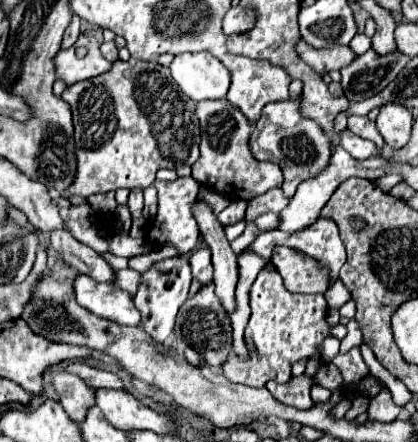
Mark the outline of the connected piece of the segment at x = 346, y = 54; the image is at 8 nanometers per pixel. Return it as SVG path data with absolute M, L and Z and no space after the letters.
M302 41L296 47L296 51L302 57L302 61L308 63L320 75L326 75L334 69L340 71L342 67L352 63L352 59L356 59L356 53L350 47L342 47L342 45L340 47L328 47L328 49L312 49Z

